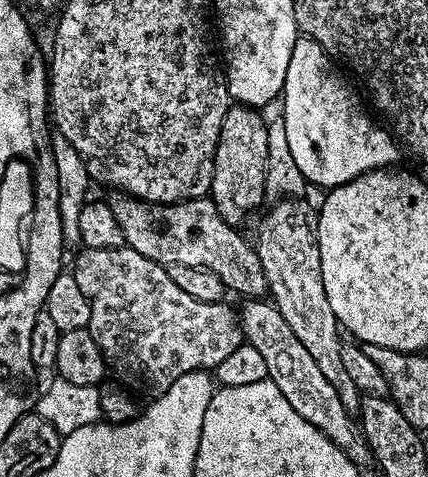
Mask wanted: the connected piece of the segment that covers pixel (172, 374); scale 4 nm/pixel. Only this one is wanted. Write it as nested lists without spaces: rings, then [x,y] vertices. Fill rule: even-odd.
[[[127,245],[116,248],[84,247],[75,255],[76,264],[70,267],[70,273],[74,281],[78,281],[82,293],[86,293],[86,301],[90,301],[87,328],[92,332],[94,341],[98,341],[98,349],[102,349],[111,374],[113,371],[116,374],[113,376],[133,392],[147,397],[166,393],[166,389],[170,389],[182,373],[214,369],[228,354],[238,349],[242,332],[237,312],[231,311],[224,301],[207,303],[190,297],[190,293],[174,285],[165,264],[150,261],[150,257],[142,257],[142,253]]]

